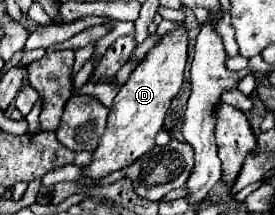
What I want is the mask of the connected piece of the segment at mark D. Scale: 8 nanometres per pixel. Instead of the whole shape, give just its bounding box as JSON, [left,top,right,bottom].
[86,22,188,178]

